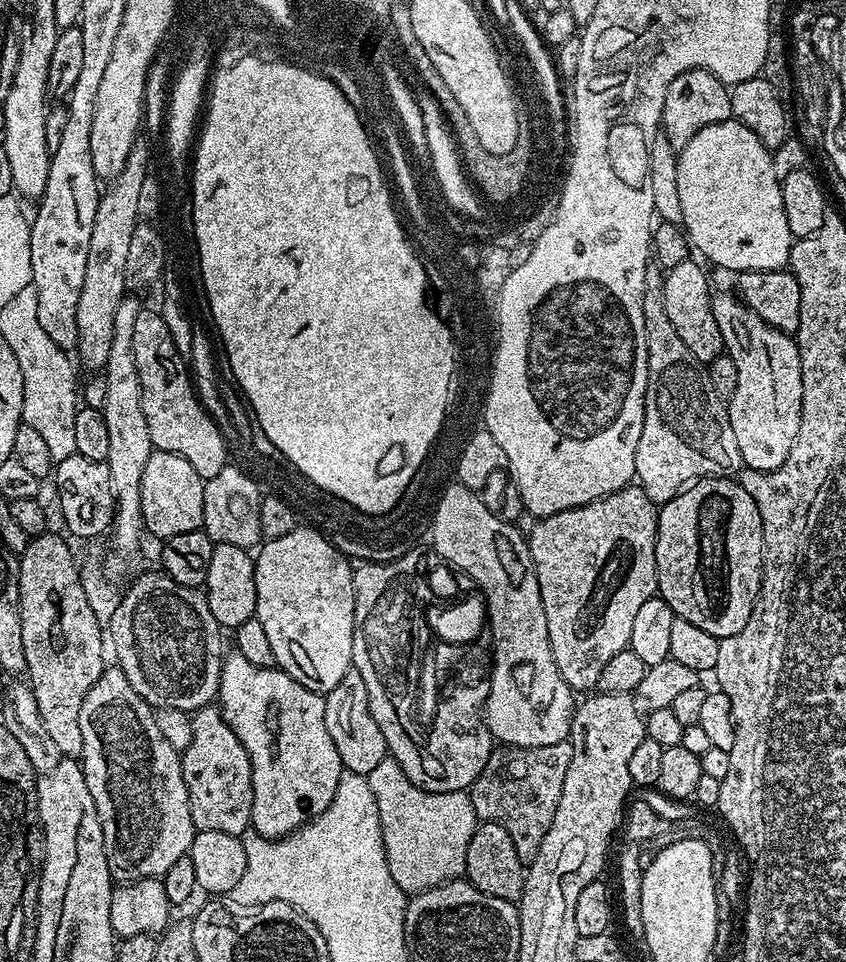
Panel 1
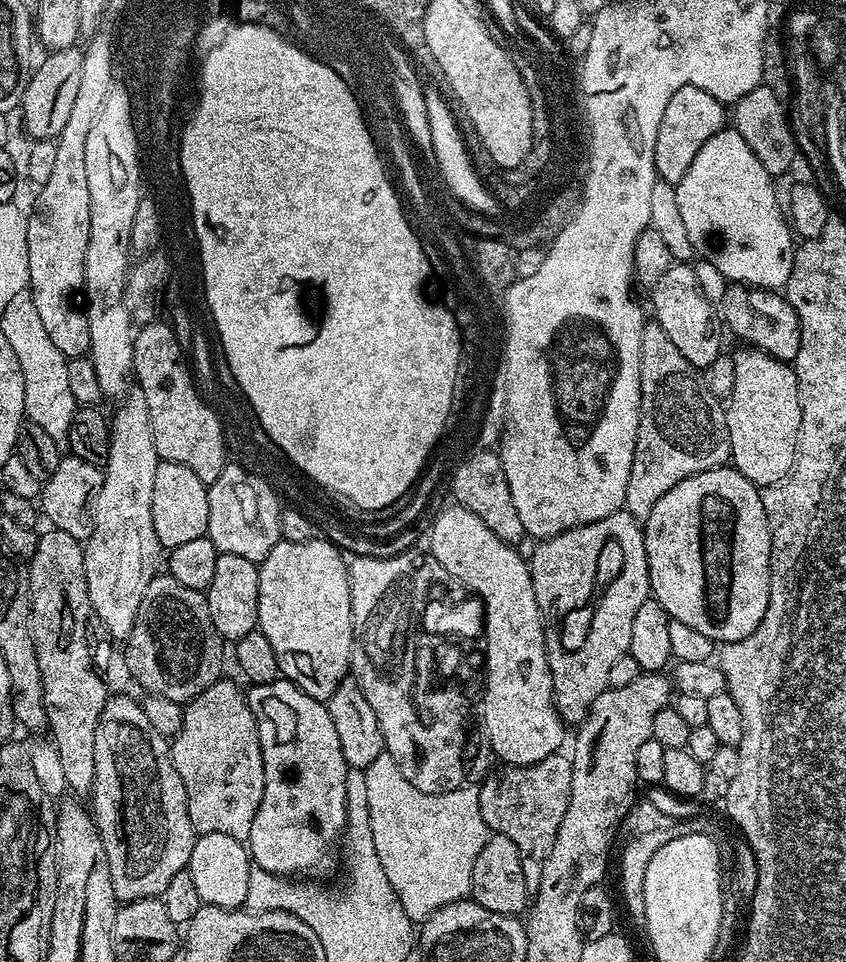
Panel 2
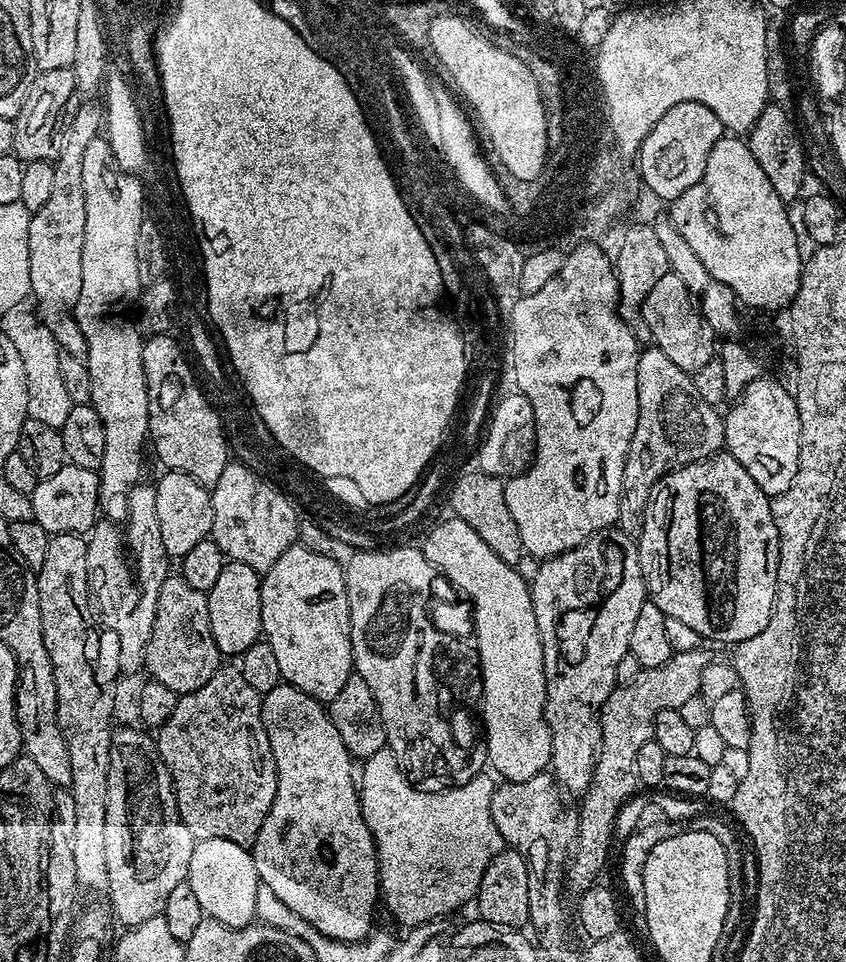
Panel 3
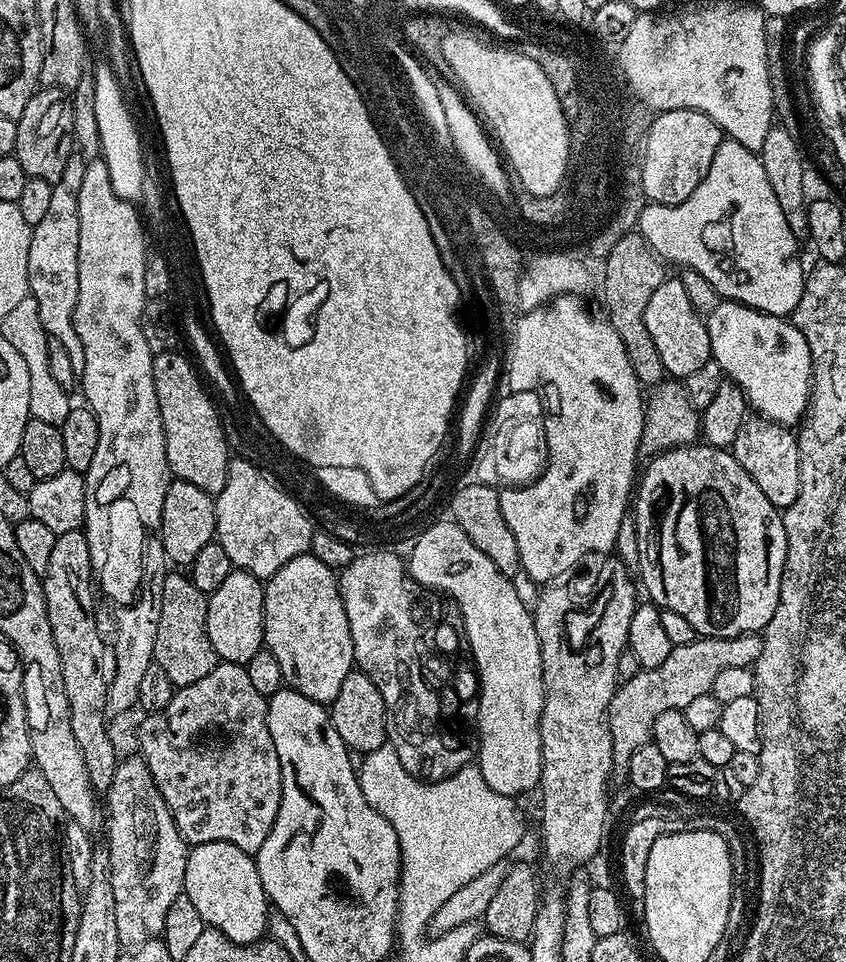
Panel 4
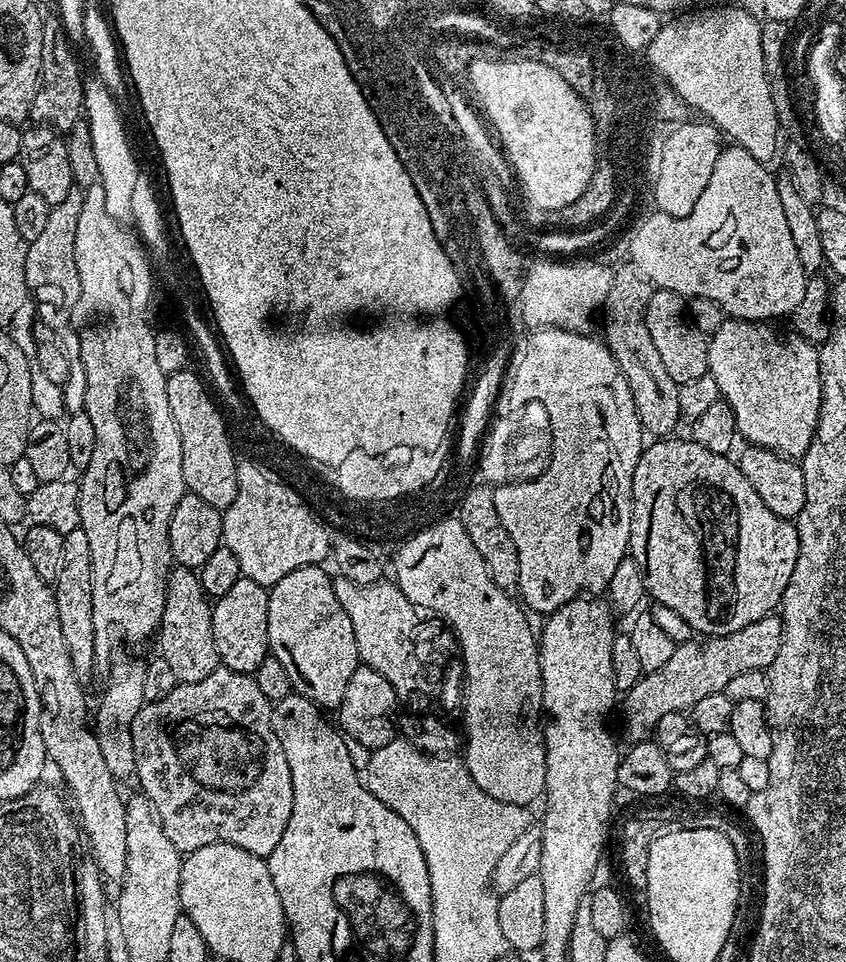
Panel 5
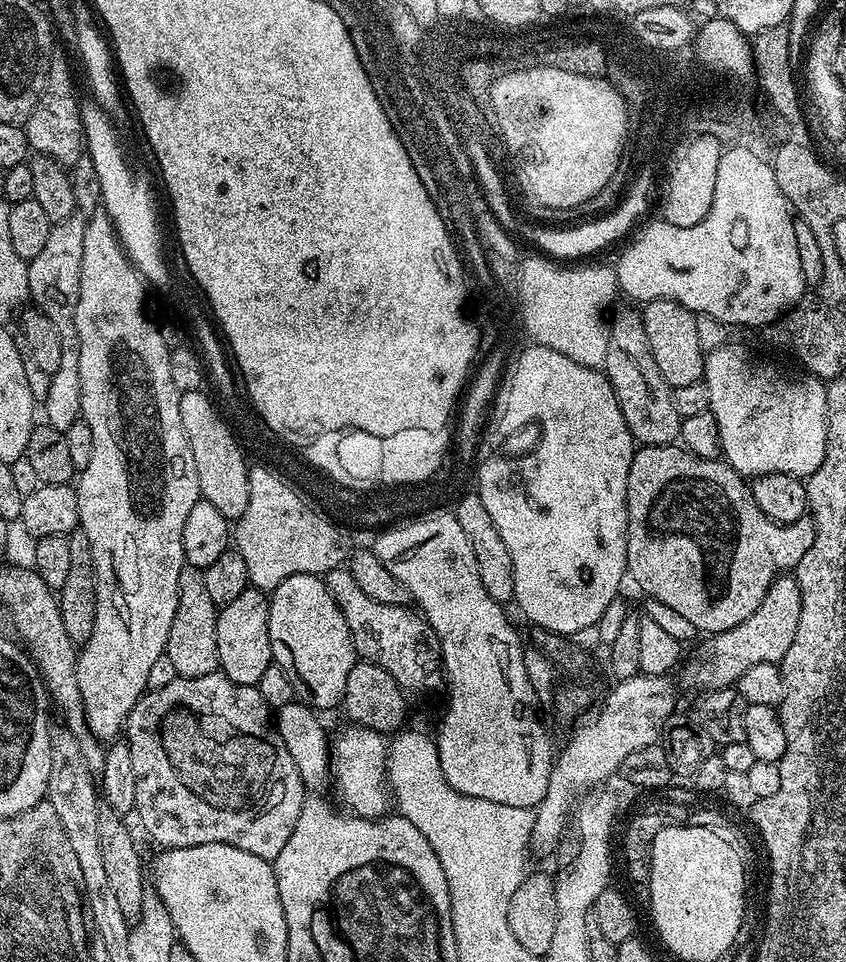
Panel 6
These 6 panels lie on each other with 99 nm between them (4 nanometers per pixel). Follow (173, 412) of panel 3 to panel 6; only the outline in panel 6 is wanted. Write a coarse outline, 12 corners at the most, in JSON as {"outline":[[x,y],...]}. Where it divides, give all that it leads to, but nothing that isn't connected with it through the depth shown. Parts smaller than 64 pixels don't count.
{"outline":[[182,392],[201,497],[229,522],[250,498],[246,452],[217,401]]}

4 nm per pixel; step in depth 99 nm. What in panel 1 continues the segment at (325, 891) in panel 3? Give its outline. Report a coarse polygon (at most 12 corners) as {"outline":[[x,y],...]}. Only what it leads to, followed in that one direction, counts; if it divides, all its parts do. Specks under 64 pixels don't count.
{"outline":[[235,650],[218,707],[252,767],[251,831],[289,836],[341,771],[324,696]]}

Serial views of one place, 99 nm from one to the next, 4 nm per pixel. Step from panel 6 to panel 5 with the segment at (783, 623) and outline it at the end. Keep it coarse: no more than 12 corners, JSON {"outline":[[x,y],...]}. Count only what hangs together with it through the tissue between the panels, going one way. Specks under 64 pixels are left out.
{"outline":[[782,625],[678,644],[623,693],[629,745],[687,713],[735,675],[767,671]]}

